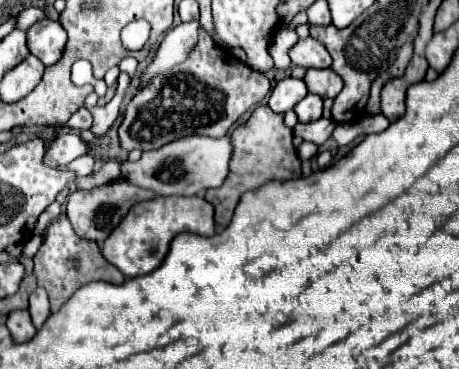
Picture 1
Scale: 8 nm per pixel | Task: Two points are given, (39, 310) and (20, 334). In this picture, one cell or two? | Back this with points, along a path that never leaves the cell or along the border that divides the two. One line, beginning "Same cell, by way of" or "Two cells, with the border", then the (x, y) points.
Two cells, with the border (28, 310), (33, 325), (38, 330)

